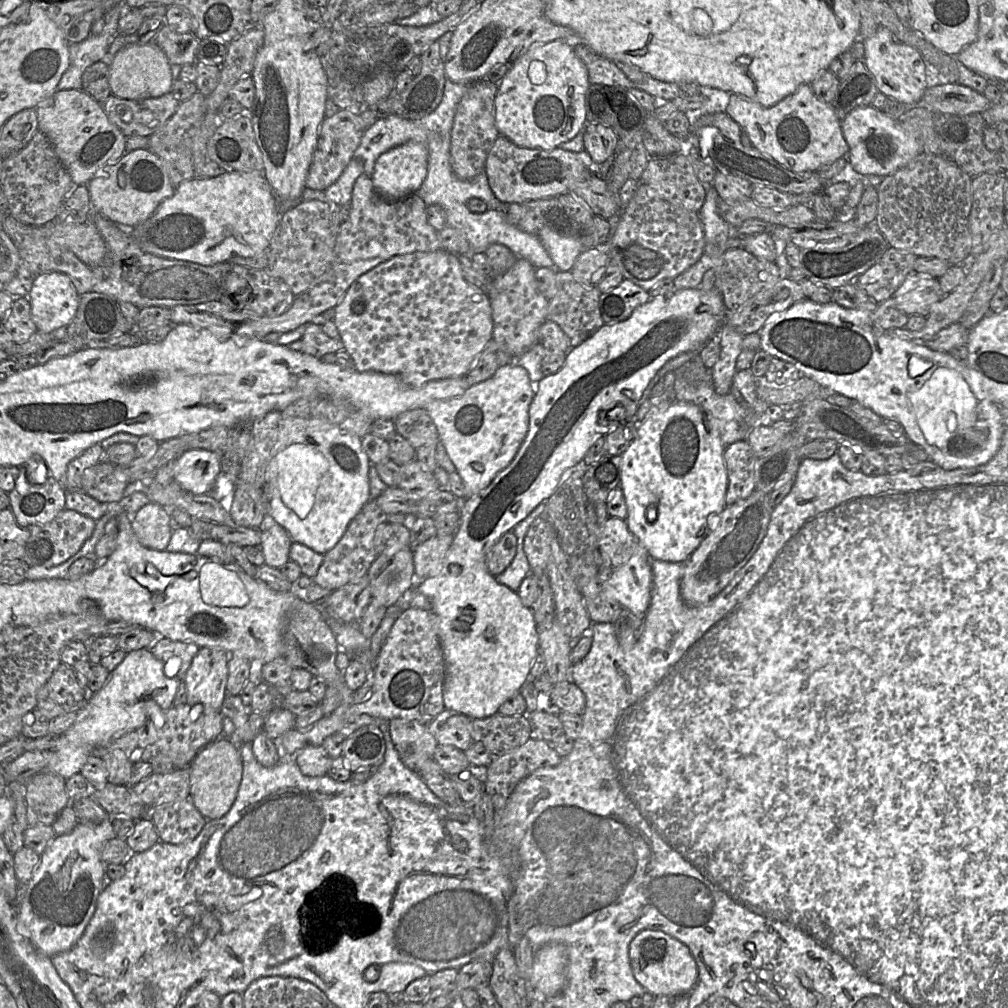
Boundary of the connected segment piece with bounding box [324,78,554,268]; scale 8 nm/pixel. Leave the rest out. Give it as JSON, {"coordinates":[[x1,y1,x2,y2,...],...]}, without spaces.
{"coordinates":[[447,78,442,100,438,107,427,116,411,120,397,114,378,119,364,131,360,144,353,154,348,166,340,177,325,191,327,202,333,206,342,206,351,202,352,191,356,180,366,175,371,177,377,159,390,149,409,142,417,142,426,146,428,151,428,173,417,195,426,206,439,205,443,208,447,224,464,233,468,239,471,252,484,253,491,244,502,244,509,248,517,257,528,260,535,268,553,268,554,262,543,247,537,235,529,234,517,228,506,217,503,210,487,210,484,213,473,213,467,203,471,198,484,199,493,195,485,172,471,180,458,178,450,164,451,130,457,106,470,83,458,83]]}

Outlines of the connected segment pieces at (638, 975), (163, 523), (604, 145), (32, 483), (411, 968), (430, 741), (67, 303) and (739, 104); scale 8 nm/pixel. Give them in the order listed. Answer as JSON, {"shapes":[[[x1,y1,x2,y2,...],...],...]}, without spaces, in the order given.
{"shapes":[[[640,931,629,945,629,958,634,977,654,996,688,994,698,981,698,967,690,949,663,931]],[[149,502,135,514,127,514,139,543,153,550,165,550,169,544,174,524,169,510]],[[587,123,583,129,584,151,591,160,600,164,616,152,618,136,606,125]],[[31,458,19,467,15,487,9,492,9,508,22,528,46,524,65,509,67,491,64,486,53,477,33,479,32,472,39,471,37,466]],[[389,962,383,964,381,965,380,976,376,980,377,984,374,984,375,988,369,991,369,995,374,992,384,992,388,995,403,995,403,992,411,982,426,974,427,972,423,968,415,964,403,962]],[[395,718,389,723,389,732,400,759,409,769,419,772,419,768,429,758,434,758,434,752,438,742,434,735,430,732,428,725,416,720,405,720]],[[62,272,36,275,27,298,32,321,37,330,45,333,66,327,74,318,80,301,71,279]],[[801,84,791,95,771,107,763,107,753,98,730,94,725,113,749,136,751,145,793,172,818,171,848,154,848,144,830,103,819,100,810,84]]]}

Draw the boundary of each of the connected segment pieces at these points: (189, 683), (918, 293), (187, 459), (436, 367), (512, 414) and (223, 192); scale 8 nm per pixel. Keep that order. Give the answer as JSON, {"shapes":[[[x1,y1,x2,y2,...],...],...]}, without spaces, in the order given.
{"shapes":[[[201,647,194,656,184,675,187,703,190,705,202,704,207,708,220,711,227,693,228,653,211,647]],[[926,273,909,275,892,295,896,307,907,316,918,314,924,317,943,297,938,279]],[[191,449,175,460,173,481,193,494,207,494,220,473,221,460,217,453]],[[444,249,397,255,361,275,334,308,333,321,356,370,395,374,413,388,431,380,465,376,493,331,488,295,465,280,459,256]],[[517,364,500,367,488,380,472,385,459,397,434,400,427,407,439,438,463,479,466,500,486,488,517,454,529,428,533,382]],[[228,171,214,178,195,177,183,181,174,194,150,217,134,226,130,234,142,250,151,254,212,266,235,256,251,258,268,251,280,216,279,201,262,173]]]}

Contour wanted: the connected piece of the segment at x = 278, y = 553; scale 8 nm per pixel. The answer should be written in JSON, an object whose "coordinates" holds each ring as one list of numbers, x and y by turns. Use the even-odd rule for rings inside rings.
{"coordinates":[[278,524,268,527,261,533,260,549,265,563,280,568,290,560,290,547,293,540]]}

